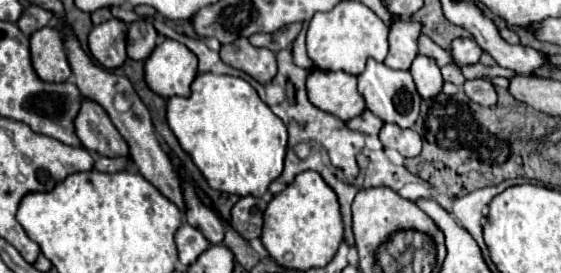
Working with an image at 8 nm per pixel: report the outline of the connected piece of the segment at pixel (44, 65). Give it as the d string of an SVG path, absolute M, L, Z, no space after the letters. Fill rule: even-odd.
M54 27L38 29L30 35L30 51L32 51L32 65L40 79L44 81L68 81L72 75L70 65L66 61L66 47L62 33Z

